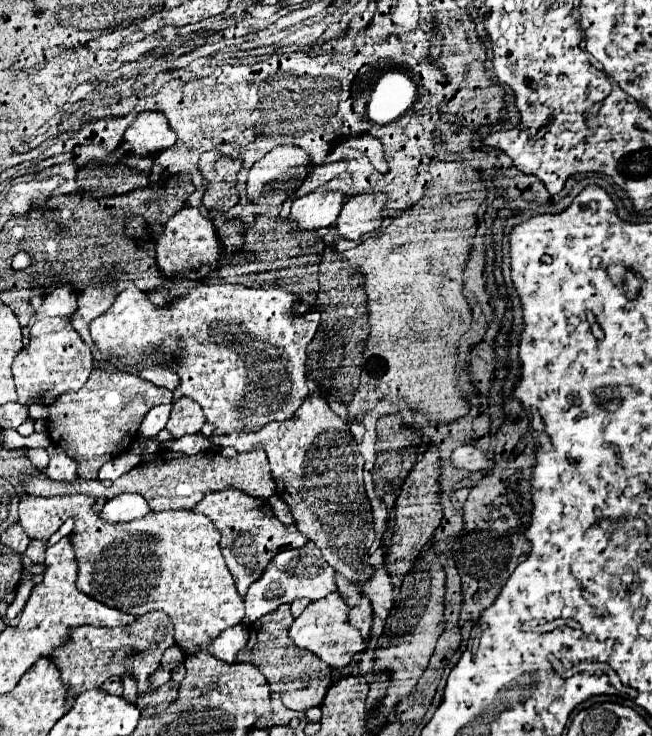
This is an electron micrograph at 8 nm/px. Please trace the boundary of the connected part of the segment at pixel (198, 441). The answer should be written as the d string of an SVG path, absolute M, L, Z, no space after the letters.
M183 435L179 439L161 443L161 447L171 449L171 451L179 451L179 453L193 455L193 453L203 453L207 449L213 449L213 443L207 437L203 437L203 435Z

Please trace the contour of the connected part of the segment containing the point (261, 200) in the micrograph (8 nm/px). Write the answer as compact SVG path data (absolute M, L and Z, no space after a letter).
M291 145L289 147L273 147L261 161L257 161L249 169L249 173L247 173L247 197L251 203L257 203L257 205L267 205L267 207L283 205L301 187L301 183L309 175L309 171L311 171L309 159L303 153L303 149L297 149Z

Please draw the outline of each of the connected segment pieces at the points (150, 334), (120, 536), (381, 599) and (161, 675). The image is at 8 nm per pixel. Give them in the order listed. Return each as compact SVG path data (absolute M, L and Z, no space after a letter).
M225 283L225 285L197 285L197 287L189 287L189 291L181 297L171 299L165 305L153 305L149 295L133 285L129 285L123 293L119 293L113 301L113 305L99 315L93 323L91 323L91 337L97 345L97 349L101 351L101 355L105 357L115 357L123 367L137 367L137 369L147 369L147 367L163 367L169 369L173 373L179 375L179 385L175 389L175 399L181 397L189 397L193 401L197 401L205 413L205 419L209 425L215 427L215 435L227 435L227 433L253 433L259 431L261 427L265 427L271 421L285 421L291 419L293 413L303 405L303 401L309 395L307 389L307 377L305 377L305 349L307 343L313 339L317 325L319 325L319 315L315 309L309 309L305 313L297 313L295 311L295 295L283 289L259 289L259 287L245 287L245 285L233 285L233 283Z
M27 496L21 498L19 523L31 539L49 539L67 517L75 517L71 543L79 565L77 587L97 601L121 609L129 615L163 611L171 617L174 639L185 655L207 649L209 641L223 629L241 623L243 597L237 593L233 577L221 559L219 533L203 513L161 511L147 513L137 521L107 523L91 513L93 497Z
M373 569L371 579L365 581L365 583L359 583L359 587L365 593L365 597L371 599L373 611L381 619L385 619L391 605L393 605L393 587L391 587L387 571L385 569Z
M159 667L157 671L153 671L153 673L149 675L149 689L153 691L153 689L157 689L157 687L161 687L161 685L167 683L169 679L171 679L171 673Z

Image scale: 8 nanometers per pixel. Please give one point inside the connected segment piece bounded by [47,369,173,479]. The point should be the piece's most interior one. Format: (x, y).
(93, 425)

